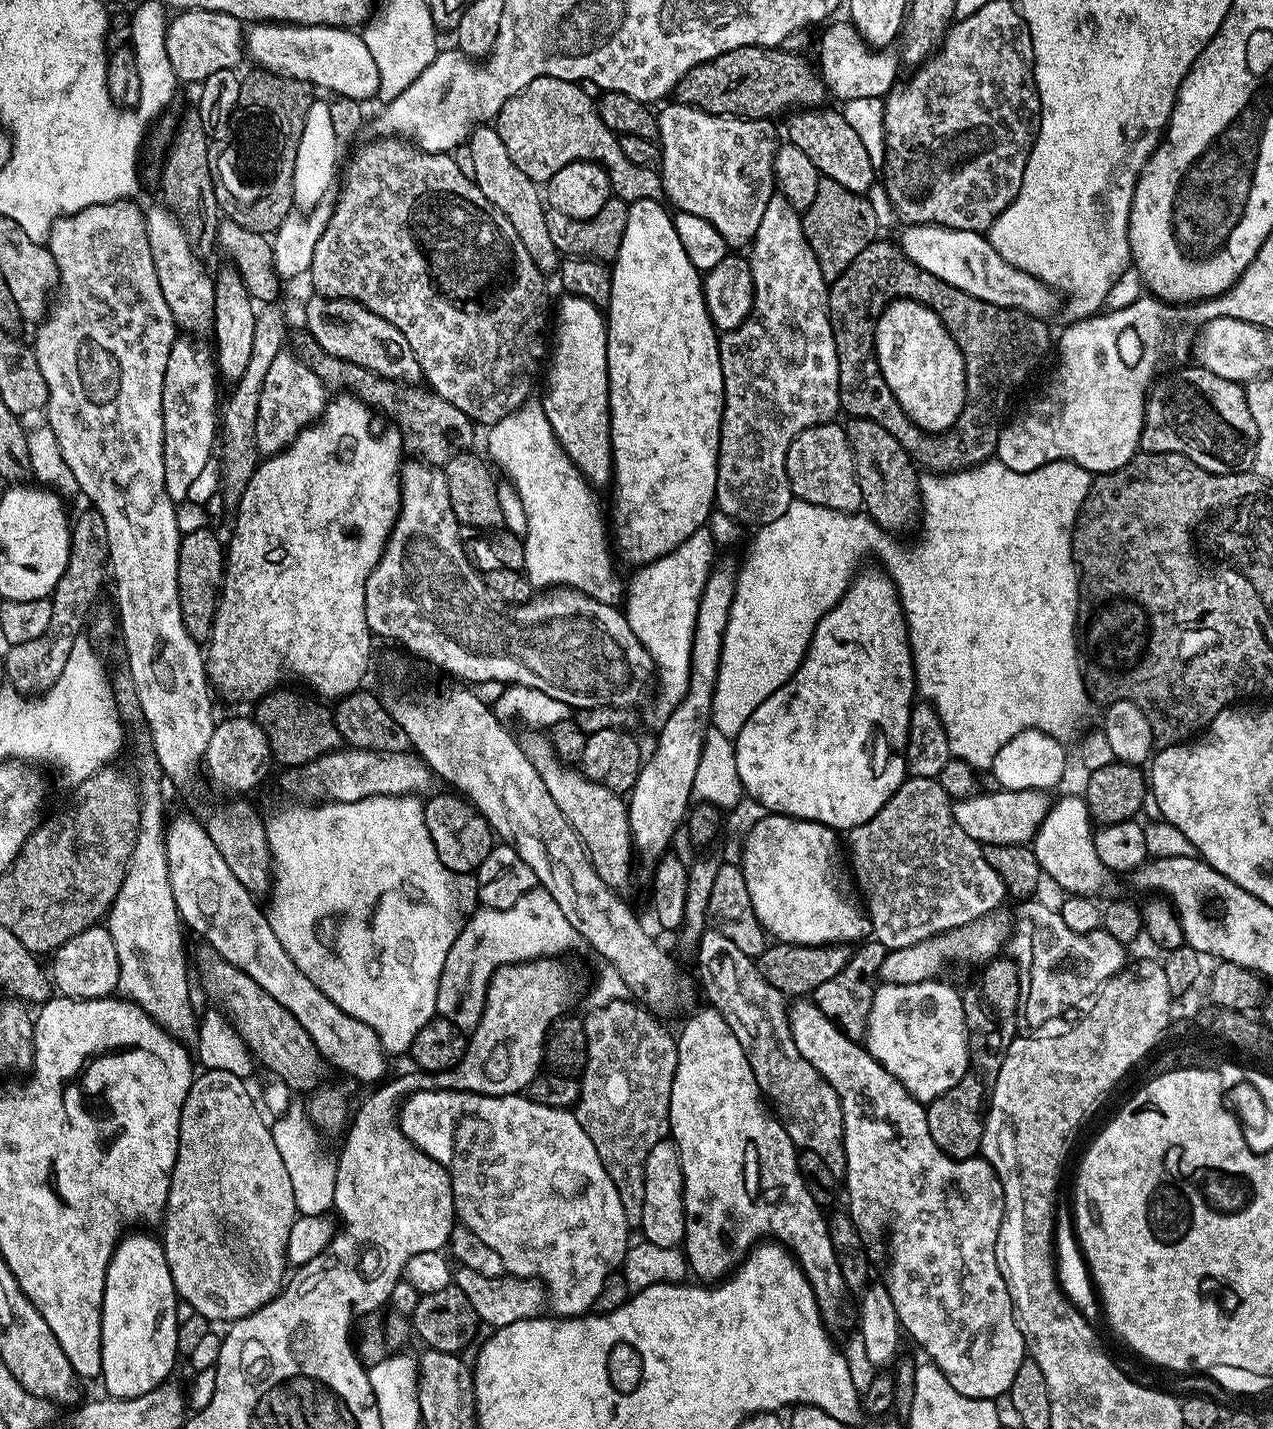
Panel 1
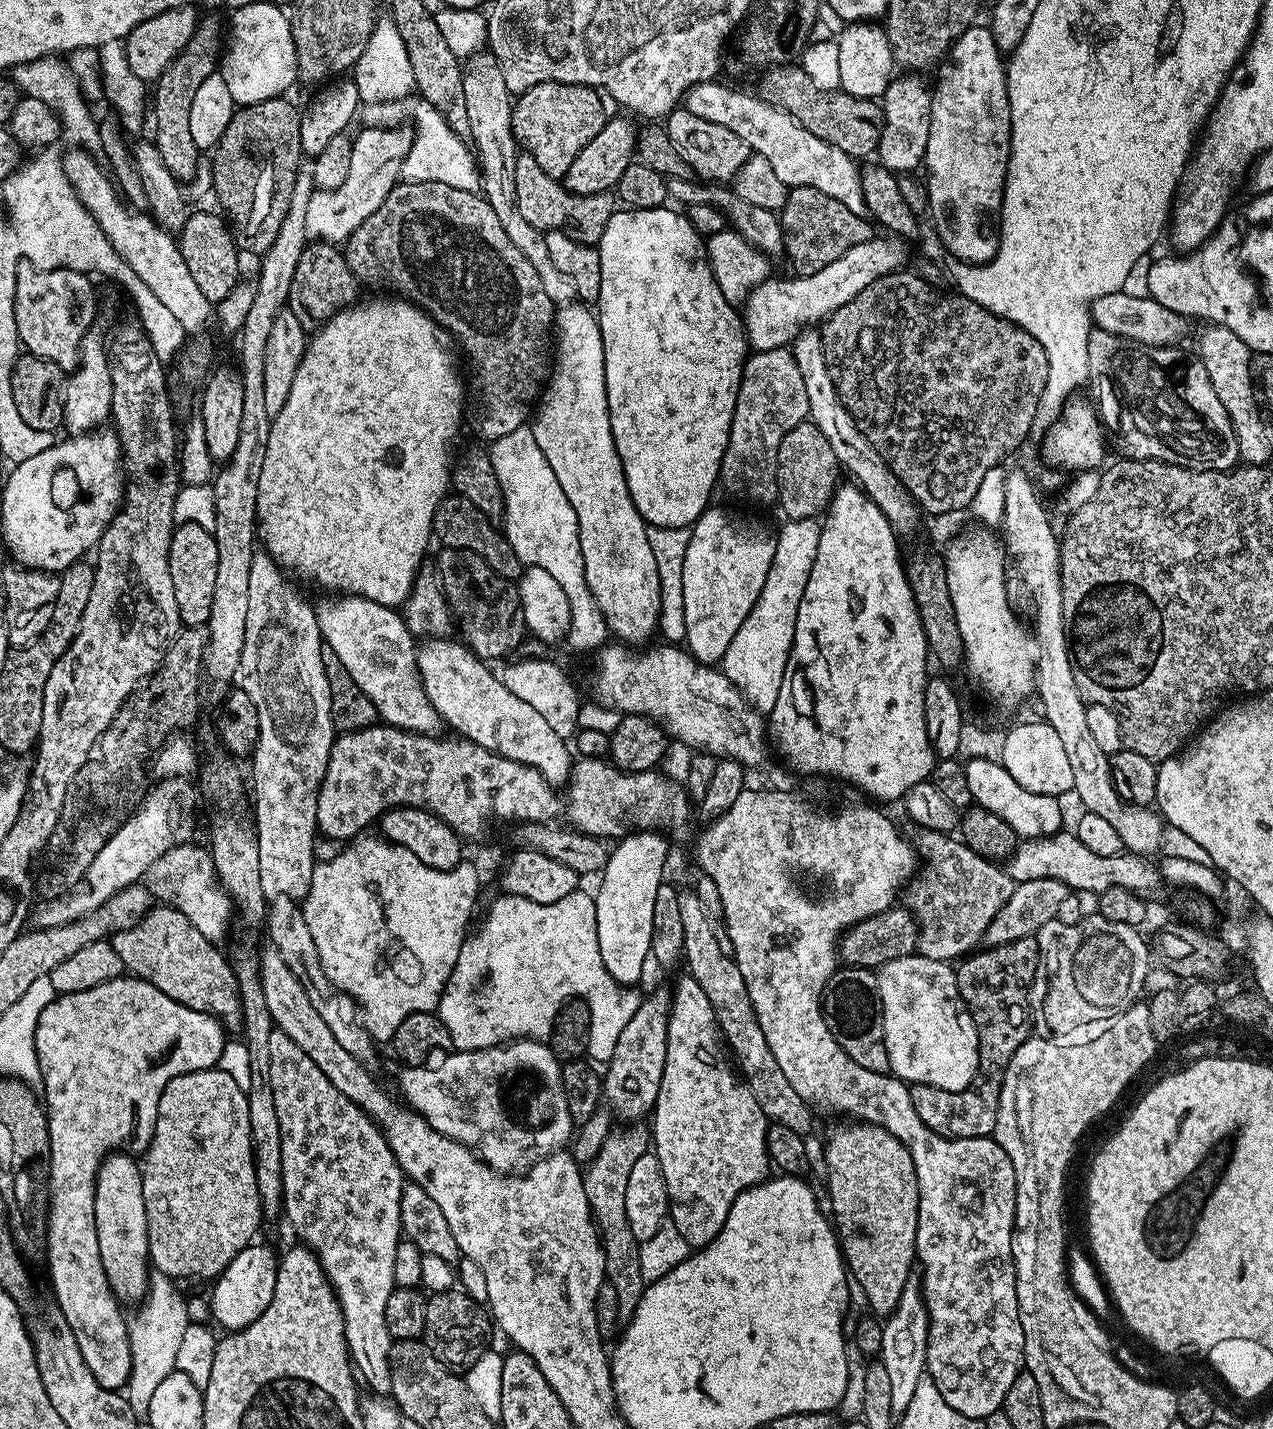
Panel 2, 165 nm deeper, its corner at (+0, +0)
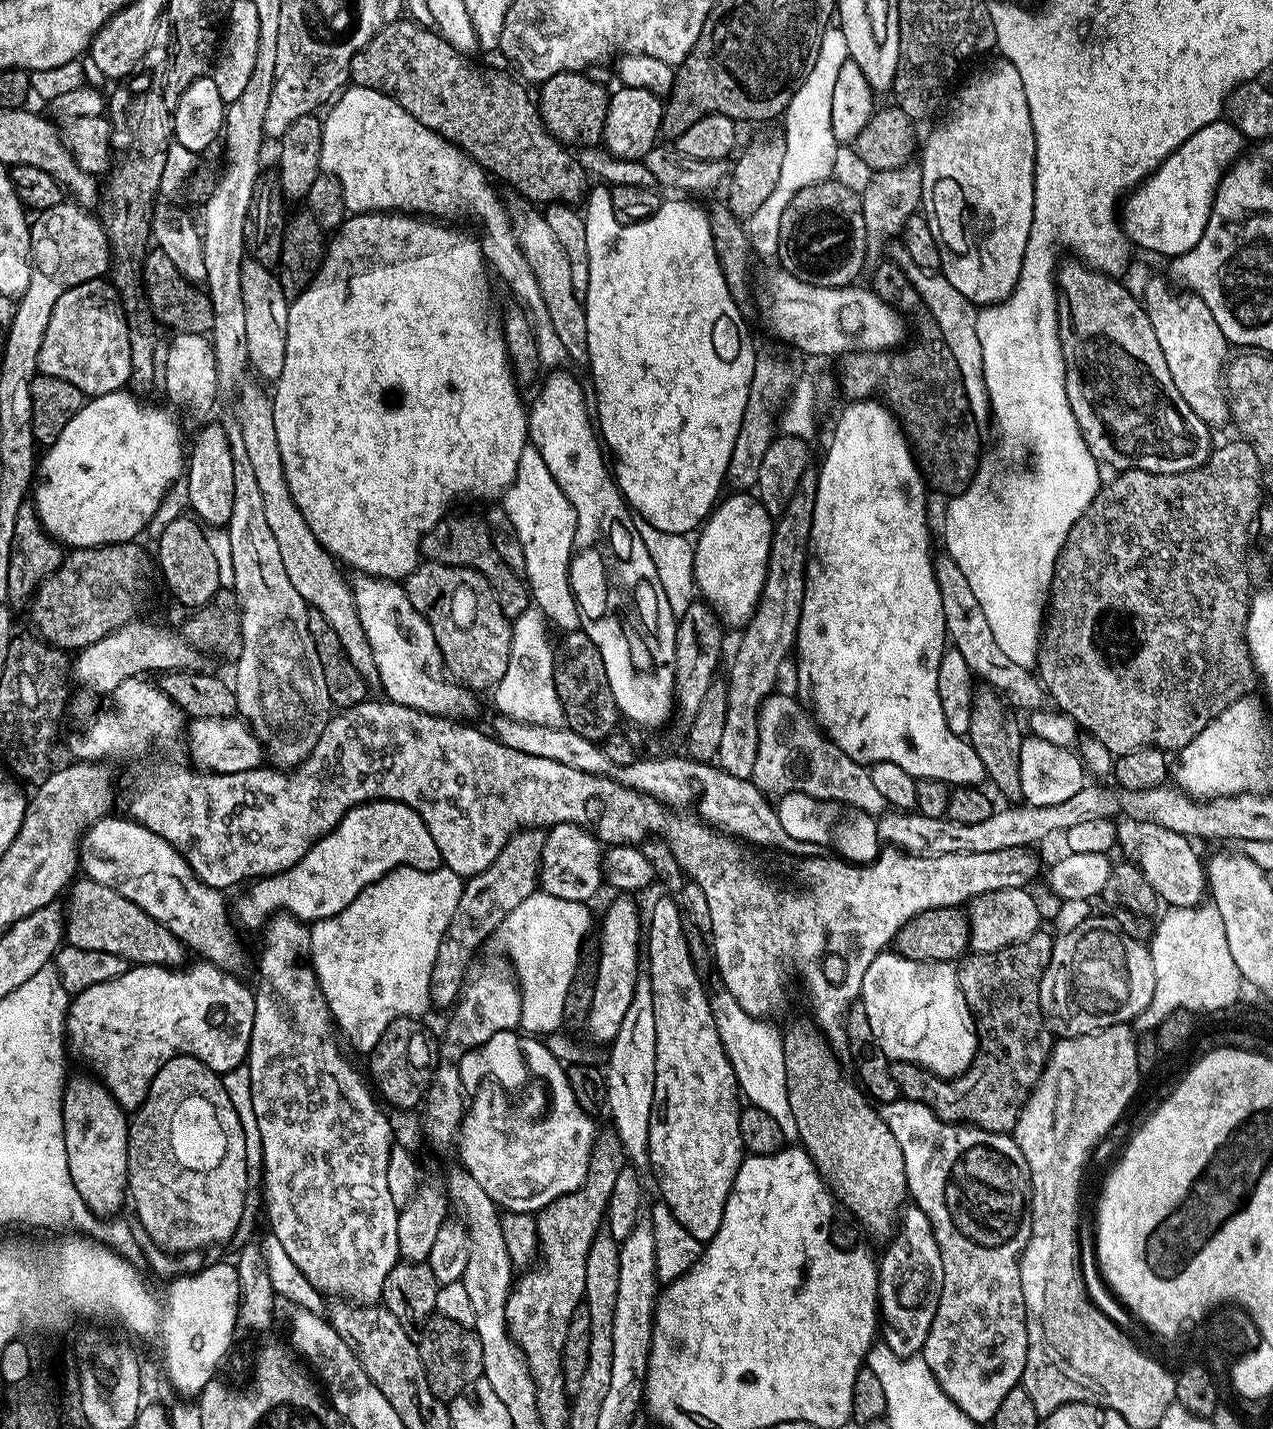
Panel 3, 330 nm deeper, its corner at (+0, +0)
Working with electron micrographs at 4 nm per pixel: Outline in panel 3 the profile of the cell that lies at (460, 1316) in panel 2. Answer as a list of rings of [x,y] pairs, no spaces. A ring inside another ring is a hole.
[[[434,1314],[427,1320],[418,1334],[417,1348],[424,1370],[428,1373],[427,1384],[439,1400],[452,1401],[484,1373],[482,1344],[475,1331],[445,1316]]]

